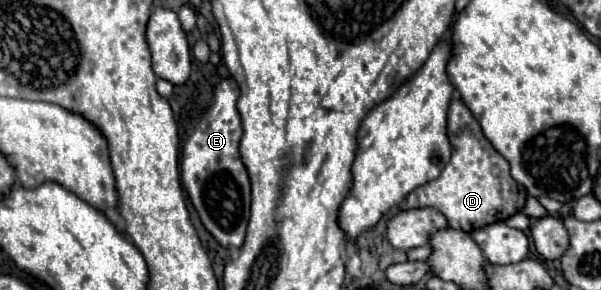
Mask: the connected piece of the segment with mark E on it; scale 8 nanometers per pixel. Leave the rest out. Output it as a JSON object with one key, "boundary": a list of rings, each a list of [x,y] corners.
{"boundary":[[[224,79],[216,85],[208,115],[198,121],[194,133],[186,139],[180,163],[182,185],[186,187],[188,197],[200,215],[200,221],[208,233],[226,249],[238,249],[244,243],[250,205],[250,179],[238,151],[242,137],[242,121],[236,109],[238,97],[240,89],[234,79]]]}

